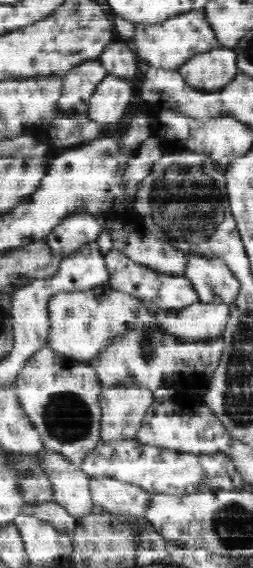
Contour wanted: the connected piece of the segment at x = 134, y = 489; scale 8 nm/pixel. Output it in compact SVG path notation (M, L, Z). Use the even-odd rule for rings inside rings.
M111 476L89 477L89 487L94 505L101 506L107 513L146 518L152 494L143 488Z

